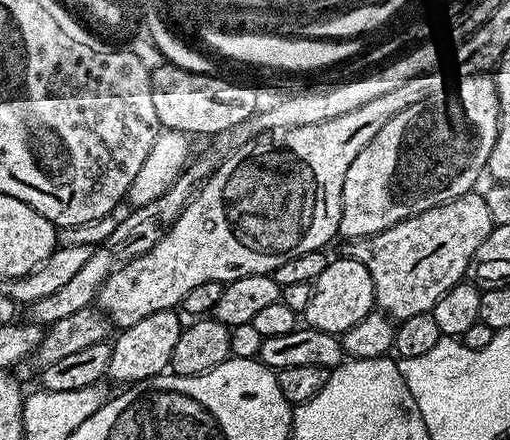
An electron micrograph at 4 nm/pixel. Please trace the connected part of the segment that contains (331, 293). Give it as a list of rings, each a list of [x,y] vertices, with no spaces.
[[[334,257],[312,283],[311,304],[307,304],[303,315],[304,325],[310,330],[340,336],[375,308],[371,272],[358,258]]]

